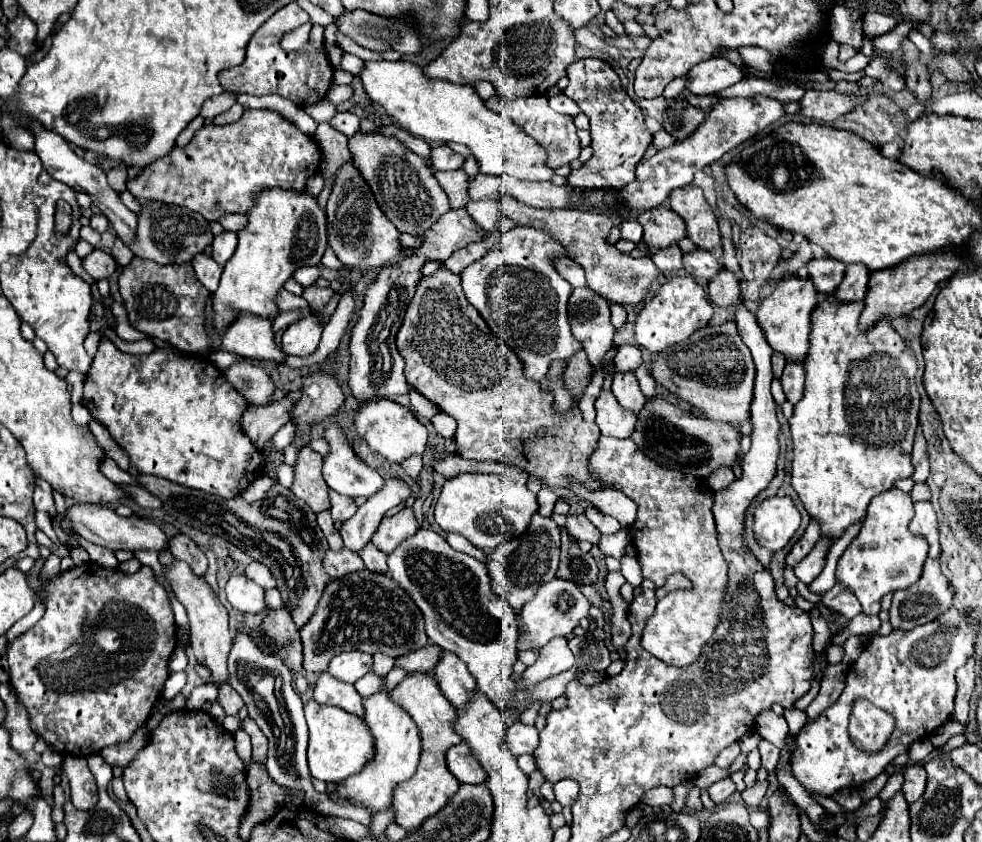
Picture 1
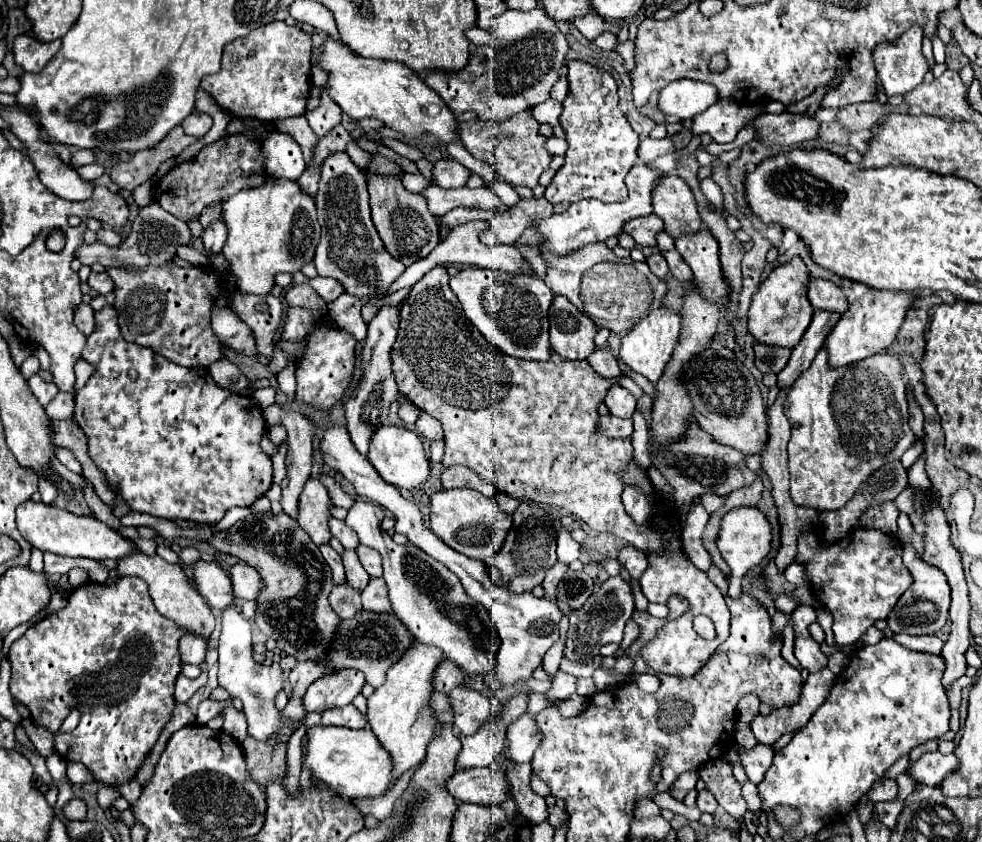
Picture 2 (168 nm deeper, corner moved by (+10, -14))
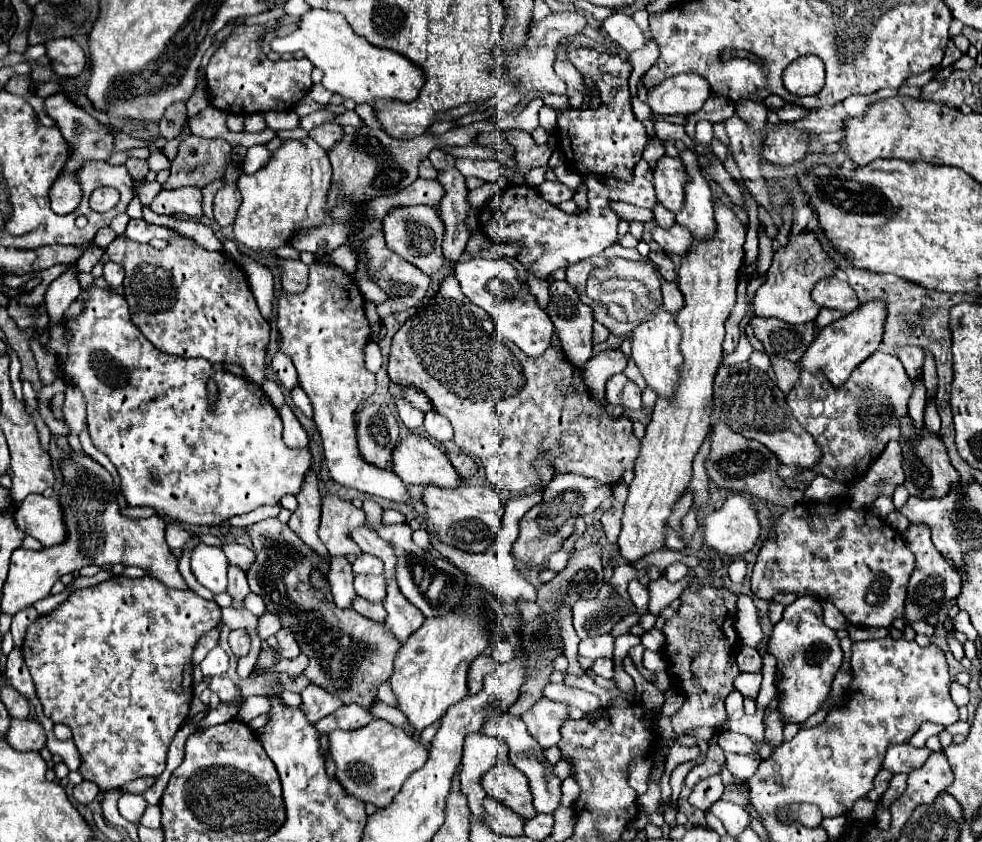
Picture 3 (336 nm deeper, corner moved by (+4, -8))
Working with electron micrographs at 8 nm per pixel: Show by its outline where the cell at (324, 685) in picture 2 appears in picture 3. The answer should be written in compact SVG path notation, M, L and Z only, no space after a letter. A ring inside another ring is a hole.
M309 684L301 692L301 698L303 698L303 712L311 724L315 724L325 714L335 712L343 704L337 696L329 694L327 690L323 690L323 686L317 686L317 684Z

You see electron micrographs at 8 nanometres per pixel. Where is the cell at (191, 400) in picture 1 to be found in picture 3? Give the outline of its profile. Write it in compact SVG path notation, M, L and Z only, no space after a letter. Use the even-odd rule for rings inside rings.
M91 286L89 294L85 296L85 310L79 318L67 318L67 324L73 332L73 340L69 344L63 342L63 322L59 322L55 328L51 328L51 340L47 344L47 348L51 348L53 352L59 352L59 362L63 368L63 376L69 384L77 386L85 400L87 400L87 428L91 434L91 442L97 450L101 450L117 468L119 478L121 478L121 494L127 500L129 506L149 506L153 508L159 516L167 516L175 522L183 522L183 524L197 524L197 526L217 526L225 520L229 520L231 516L237 514L247 514L263 504L279 504L283 494L297 494L297 490L301 488L303 476L307 474L307 470L311 468L311 454L309 448L303 450L291 450L283 444L281 438L281 418L279 412L273 408L273 404L269 402L269 398L265 396L265 392L261 390L261 386L257 386L255 382L249 382L245 378L239 378L231 372L215 372L211 362L205 362L203 358L179 358L179 356L171 356L165 354L161 350L157 350L131 322L129 316L129 308L127 302L121 294ZM213 378L217 384L217 398L211 400L209 398L209 390L207 390L207 380Z

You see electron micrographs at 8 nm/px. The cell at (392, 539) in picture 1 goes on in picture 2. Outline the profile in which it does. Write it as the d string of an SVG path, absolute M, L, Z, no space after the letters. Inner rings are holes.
M359 546L357 548L357 556L359 556L363 568L369 572L369 576L381 576L383 574L379 552L375 552L375 550L367 548L367 546Z

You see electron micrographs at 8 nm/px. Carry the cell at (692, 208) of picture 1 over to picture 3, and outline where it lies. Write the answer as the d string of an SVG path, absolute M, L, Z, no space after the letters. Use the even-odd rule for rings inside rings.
M663 156L653 168L653 176L659 204L669 212L679 214L685 204L685 184L689 182L685 164L679 158Z

